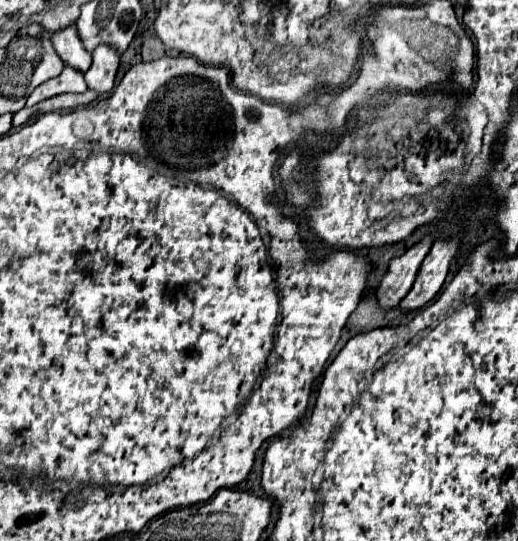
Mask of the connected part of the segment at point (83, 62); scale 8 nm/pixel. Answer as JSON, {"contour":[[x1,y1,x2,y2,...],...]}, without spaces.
{"contour":[[75,22,53,32,51,40,53,40,57,54,65,60,65,64,87,72,87,68,91,66,91,54,89,50,85,50,85,46,81,46,81,38,77,38]]}

